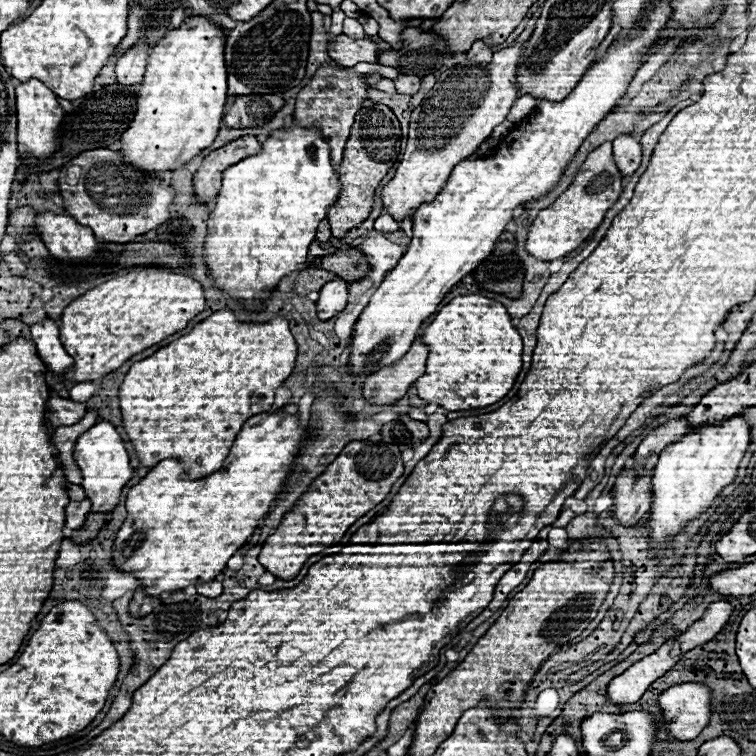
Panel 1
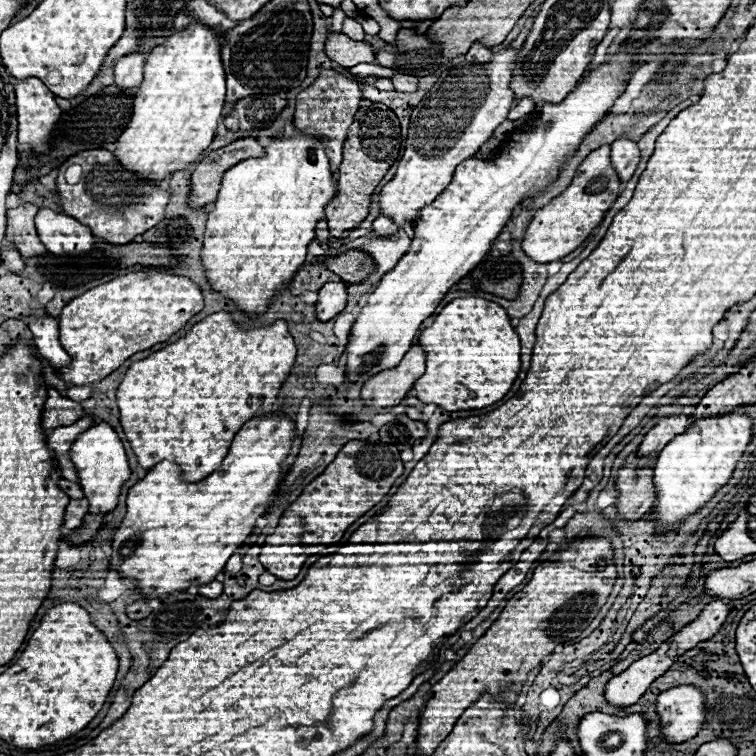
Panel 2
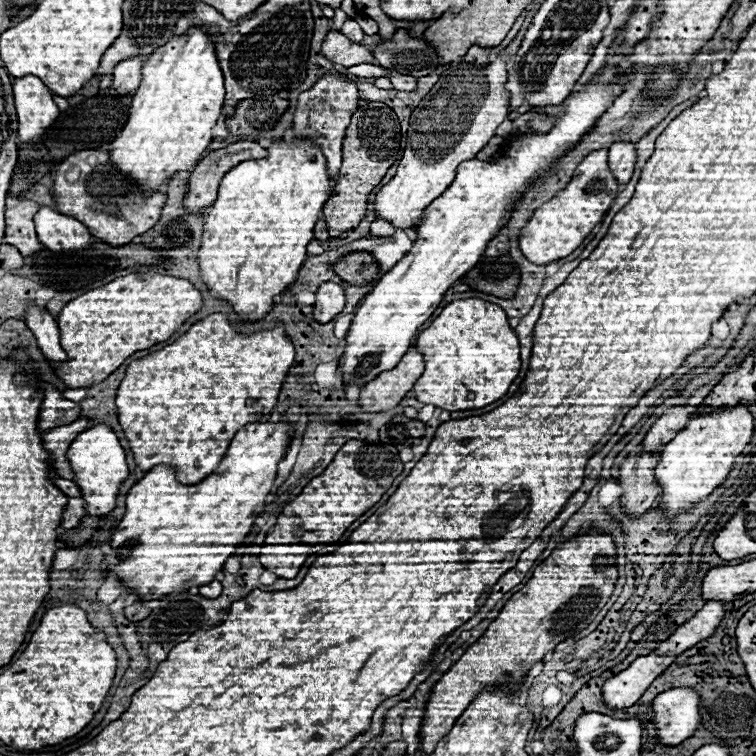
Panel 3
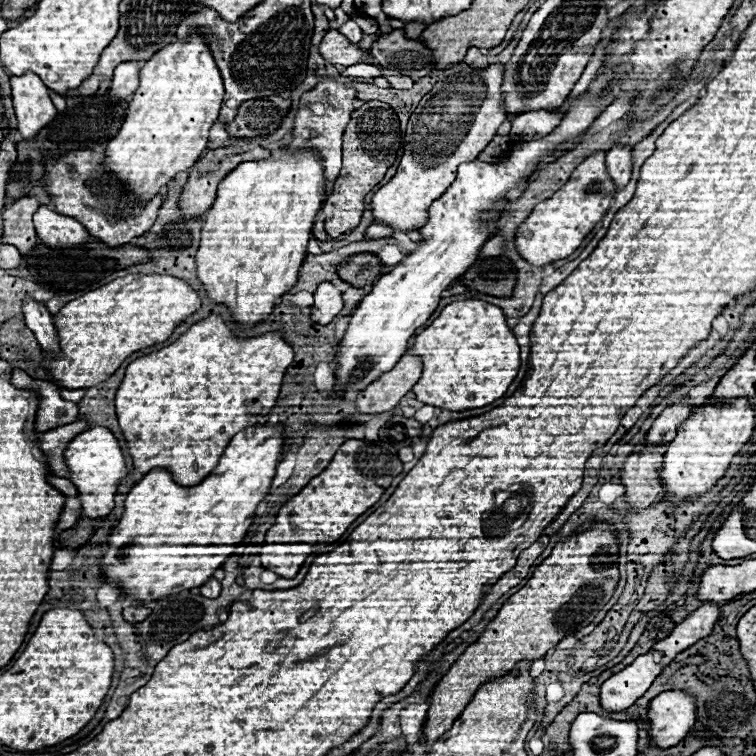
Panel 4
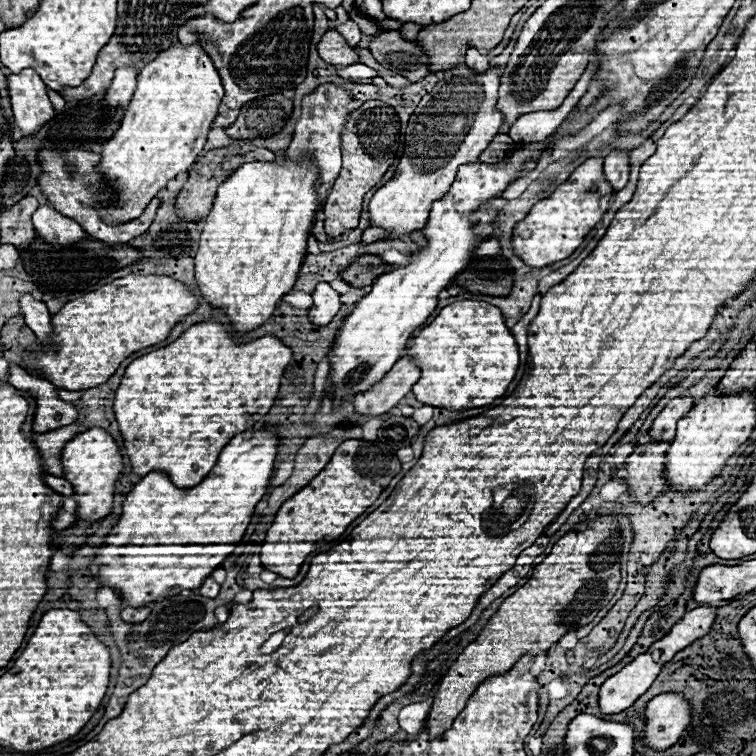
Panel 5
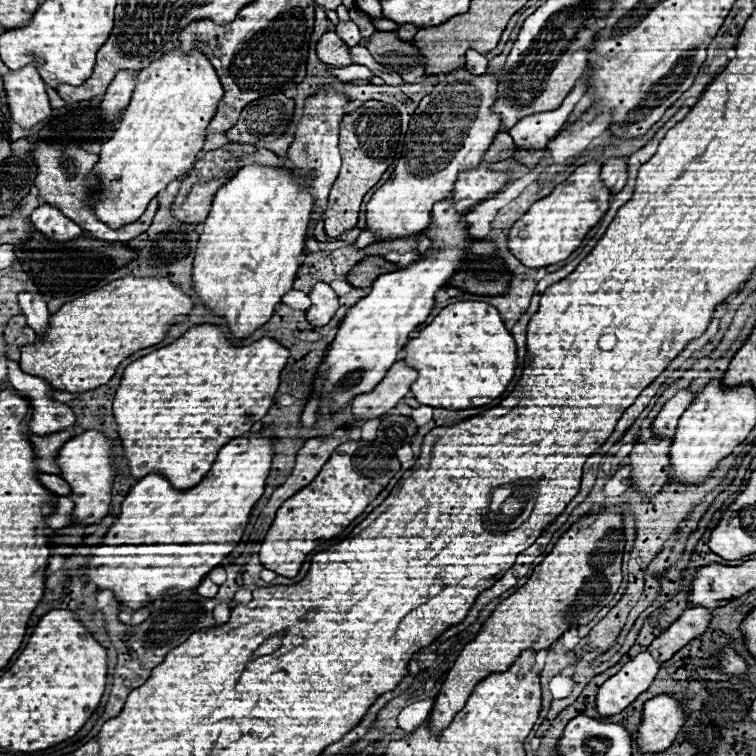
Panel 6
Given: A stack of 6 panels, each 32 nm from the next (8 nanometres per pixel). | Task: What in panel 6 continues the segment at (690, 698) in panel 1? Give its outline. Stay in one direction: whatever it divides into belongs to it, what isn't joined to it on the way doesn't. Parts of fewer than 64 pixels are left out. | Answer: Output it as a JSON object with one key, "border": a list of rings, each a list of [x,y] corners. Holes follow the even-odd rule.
{"border":[[[660,694],[644,704],[636,744],[642,752],[664,752],[672,746],[686,720],[688,716],[682,700],[670,694]]]}

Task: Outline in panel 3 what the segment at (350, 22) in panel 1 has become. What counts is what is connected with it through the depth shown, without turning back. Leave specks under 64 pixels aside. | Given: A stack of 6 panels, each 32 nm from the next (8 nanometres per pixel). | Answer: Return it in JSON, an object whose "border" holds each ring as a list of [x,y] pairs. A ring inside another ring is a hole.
{"border":[[[348,18],[348,20],[344,22],[344,26],[342,26],[342,30],[340,30],[340,32],[344,32],[344,36],[348,36],[350,40],[356,40],[356,42],[360,42],[360,40],[362,40],[362,36],[364,36],[364,32],[362,32],[360,24],[358,24],[358,22],[354,22],[352,18]]]}

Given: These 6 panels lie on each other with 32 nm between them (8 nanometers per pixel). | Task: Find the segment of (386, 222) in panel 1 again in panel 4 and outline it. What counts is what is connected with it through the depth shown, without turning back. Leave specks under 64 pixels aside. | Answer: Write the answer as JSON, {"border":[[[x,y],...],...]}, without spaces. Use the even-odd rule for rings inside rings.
{"border":[[[372,224],[370,228],[368,228],[368,232],[366,232],[366,236],[364,238],[370,238],[370,240],[376,240],[376,236],[384,236],[384,238],[388,238],[388,236],[392,236],[394,234],[394,230],[392,228],[388,228],[386,224]]]}

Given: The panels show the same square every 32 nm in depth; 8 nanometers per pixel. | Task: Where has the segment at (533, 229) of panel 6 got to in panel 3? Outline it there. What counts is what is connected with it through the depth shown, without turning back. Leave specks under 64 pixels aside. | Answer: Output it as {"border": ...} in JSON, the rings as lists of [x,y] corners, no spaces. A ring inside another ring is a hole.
{"border":[[[600,148],[584,158],[576,168],[568,188],[558,192],[550,202],[534,210],[520,234],[520,250],[534,264],[550,264],[572,254],[584,238],[598,226],[608,212],[612,200],[618,196],[618,182],[608,166],[608,148]]]}

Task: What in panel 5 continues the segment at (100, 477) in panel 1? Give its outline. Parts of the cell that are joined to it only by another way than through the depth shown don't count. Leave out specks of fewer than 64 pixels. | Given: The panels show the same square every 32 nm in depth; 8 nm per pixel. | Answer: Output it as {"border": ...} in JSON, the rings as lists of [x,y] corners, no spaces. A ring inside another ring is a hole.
{"border":[[[90,428],[74,436],[74,440],[70,440],[64,446],[62,464],[66,468],[64,478],[72,480],[72,486],[76,488],[76,496],[72,498],[78,502],[78,520],[94,522],[108,516],[112,510],[112,496],[114,496],[116,480],[122,476],[122,470],[124,470],[122,456],[118,452],[114,438],[102,428]]]}

